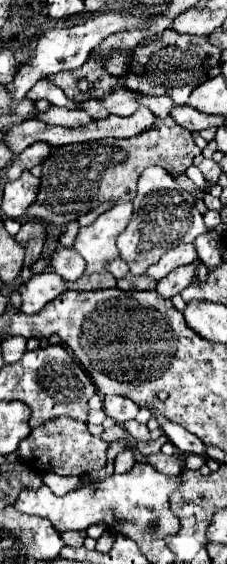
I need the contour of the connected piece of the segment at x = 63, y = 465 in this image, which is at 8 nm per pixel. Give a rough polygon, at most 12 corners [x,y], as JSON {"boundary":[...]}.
{"boundary":[[56,419],[20,445],[34,473],[80,475],[106,465],[86,423]]}

